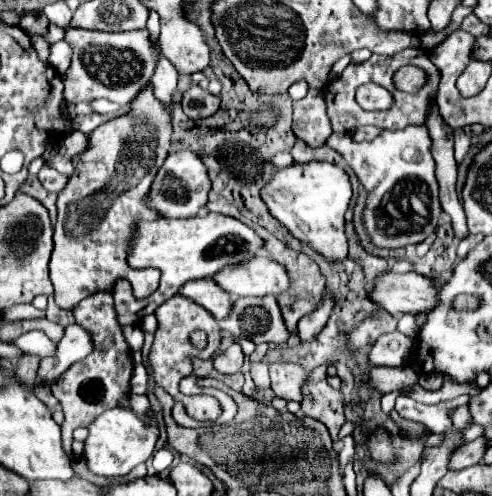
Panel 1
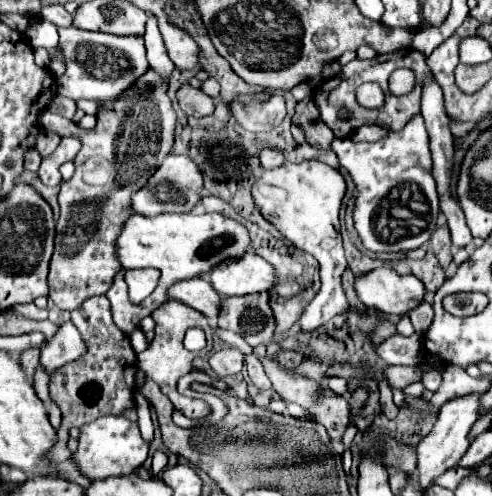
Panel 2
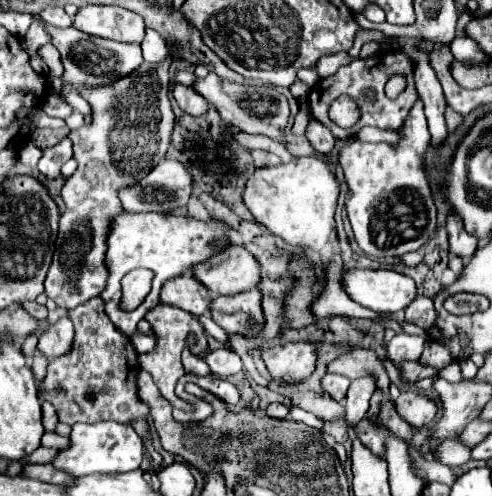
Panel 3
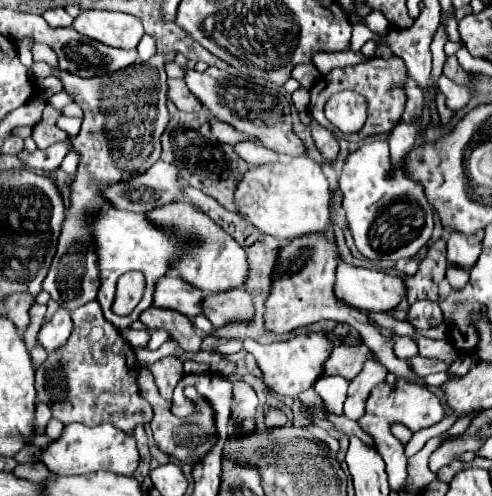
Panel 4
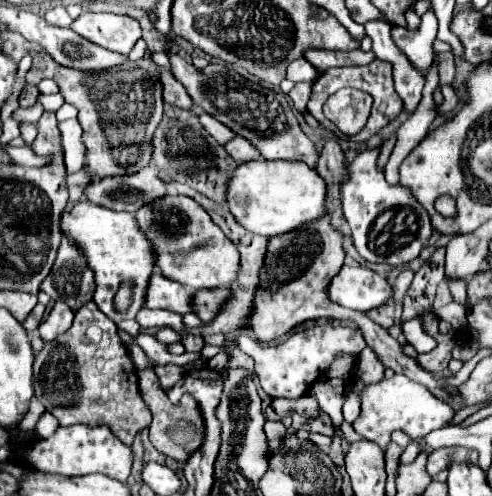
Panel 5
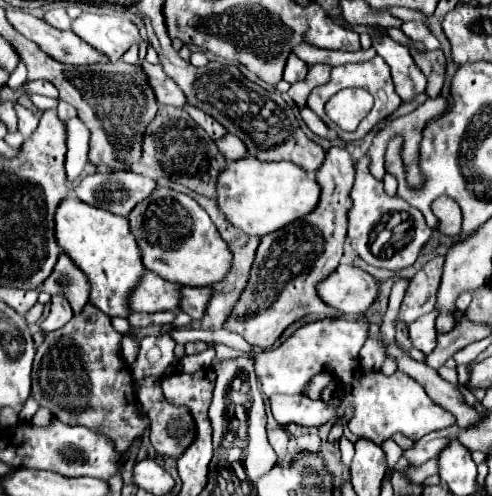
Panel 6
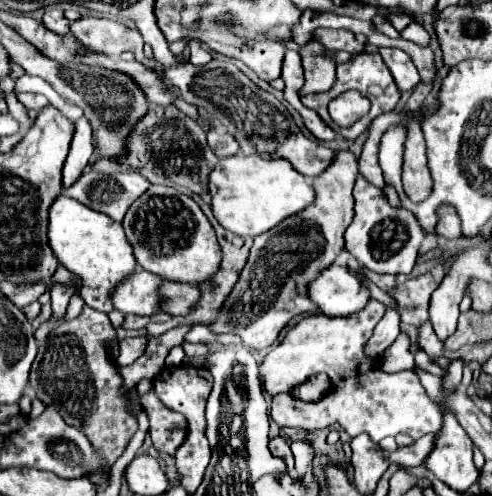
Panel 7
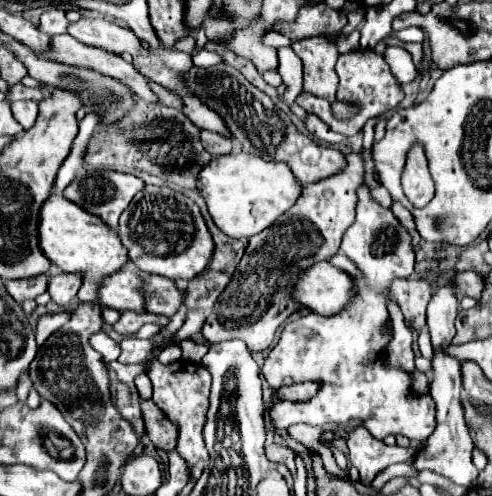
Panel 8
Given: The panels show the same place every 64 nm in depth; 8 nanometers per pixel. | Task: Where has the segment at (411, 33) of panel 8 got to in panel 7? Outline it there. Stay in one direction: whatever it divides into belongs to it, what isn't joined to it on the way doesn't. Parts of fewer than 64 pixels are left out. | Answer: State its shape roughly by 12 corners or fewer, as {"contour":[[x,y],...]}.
{"contour":[[412,22],[400,32],[404,40],[428,46],[430,34]]}

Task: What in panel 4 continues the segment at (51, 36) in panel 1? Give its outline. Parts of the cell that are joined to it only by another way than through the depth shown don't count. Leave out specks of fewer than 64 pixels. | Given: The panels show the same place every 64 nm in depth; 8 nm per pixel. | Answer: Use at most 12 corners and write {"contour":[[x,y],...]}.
{"contour":[[26,38],[18,46],[19,58],[26,68],[30,68],[32,40]]}

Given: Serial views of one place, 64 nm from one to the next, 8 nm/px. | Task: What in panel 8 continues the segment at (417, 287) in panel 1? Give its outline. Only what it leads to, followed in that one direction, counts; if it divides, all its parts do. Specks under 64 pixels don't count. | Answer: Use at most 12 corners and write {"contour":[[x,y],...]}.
{"contour":[[328,262],[302,270],[292,298],[322,316],[340,312],[352,278]]}

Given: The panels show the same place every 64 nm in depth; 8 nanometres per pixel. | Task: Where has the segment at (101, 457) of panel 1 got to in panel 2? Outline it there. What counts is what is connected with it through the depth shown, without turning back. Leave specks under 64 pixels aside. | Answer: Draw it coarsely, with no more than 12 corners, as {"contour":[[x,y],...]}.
{"contour":[[138,424],[80,426],[72,460],[88,478],[122,476],[148,456]]}

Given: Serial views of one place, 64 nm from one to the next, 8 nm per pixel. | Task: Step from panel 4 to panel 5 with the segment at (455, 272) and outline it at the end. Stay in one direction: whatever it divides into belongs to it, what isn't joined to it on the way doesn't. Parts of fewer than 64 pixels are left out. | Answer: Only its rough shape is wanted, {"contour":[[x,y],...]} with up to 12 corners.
{"contour":[[460,280],[450,282],[454,302],[466,304],[466,284]]}

